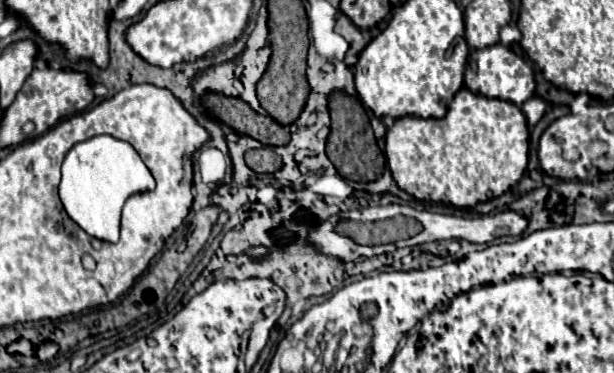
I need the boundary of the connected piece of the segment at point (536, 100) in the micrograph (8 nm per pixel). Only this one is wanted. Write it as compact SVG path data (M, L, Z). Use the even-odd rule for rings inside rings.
M533 95L529 101L525 101L525 103L523 103L521 111L525 113L527 123L529 123L529 125L535 125L535 123L541 119L541 115L543 115L545 107L547 107L547 105L545 105L545 101L543 101L539 95Z

